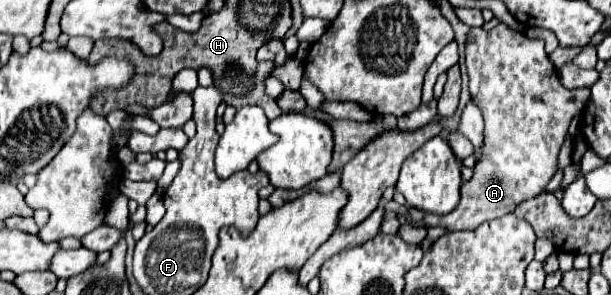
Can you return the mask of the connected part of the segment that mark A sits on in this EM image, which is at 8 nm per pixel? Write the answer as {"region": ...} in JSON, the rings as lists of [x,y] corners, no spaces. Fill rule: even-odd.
{"region":[[[504,23],[496,25],[492,31],[484,31],[482,27],[470,29],[466,39],[466,67],[470,75],[470,97],[484,117],[486,143],[484,143],[482,159],[474,167],[474,177],[462,185],[462,199],[458,207],[448,215],[428,213],[424,217],[424,223],[428,227],[438,225],[438,227],[446,227],[448,231],[476,229],[480,223],[512,213],[516,205],[542,193],[548,181],[552,179],[552,175],[556,173],[558,153],[566,139],[570,121],[578,111],[584,109],[590,97],[590,89],[586,87],[566,89],[560,83],[560,77],[544,51],[542,39],[528,39],[524,33],[518,33]]]}

